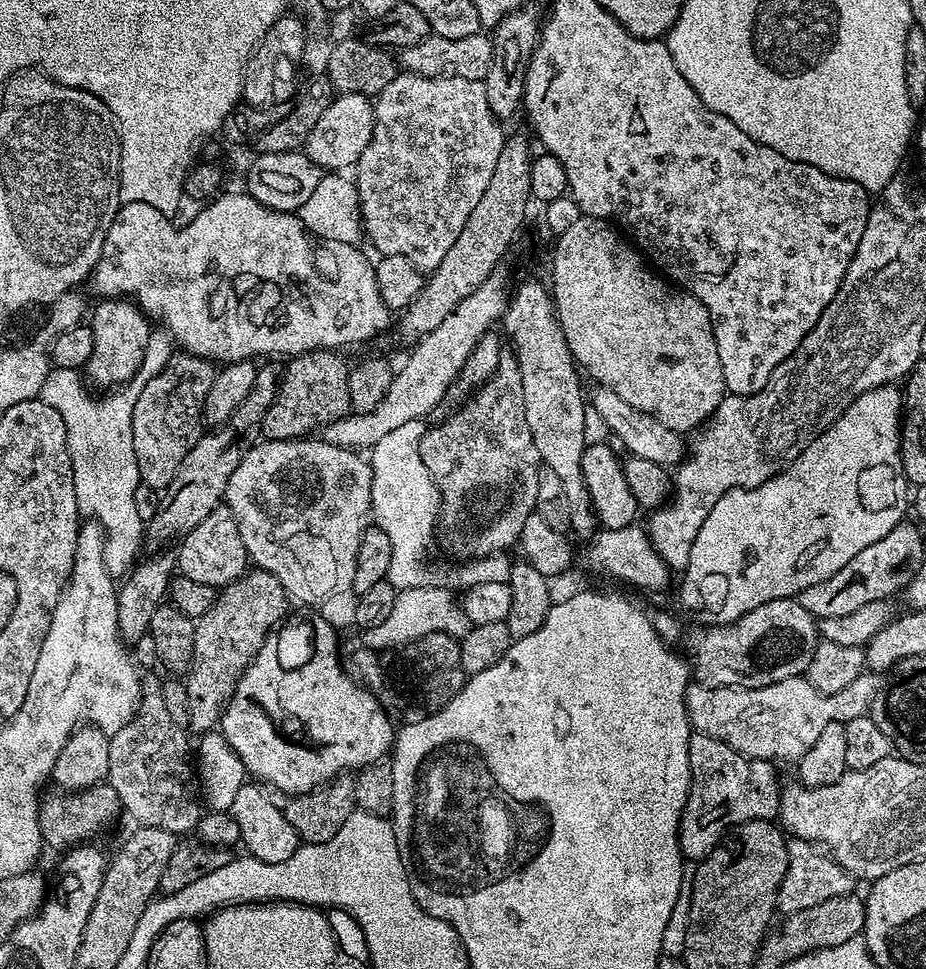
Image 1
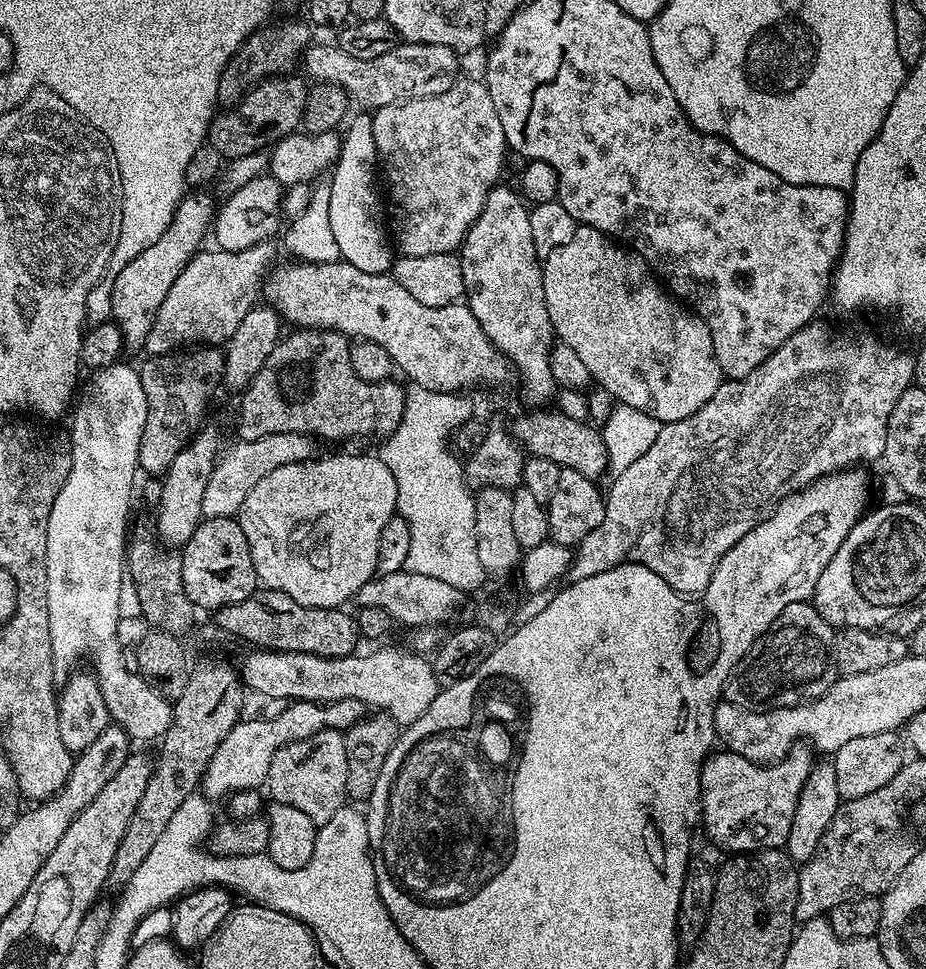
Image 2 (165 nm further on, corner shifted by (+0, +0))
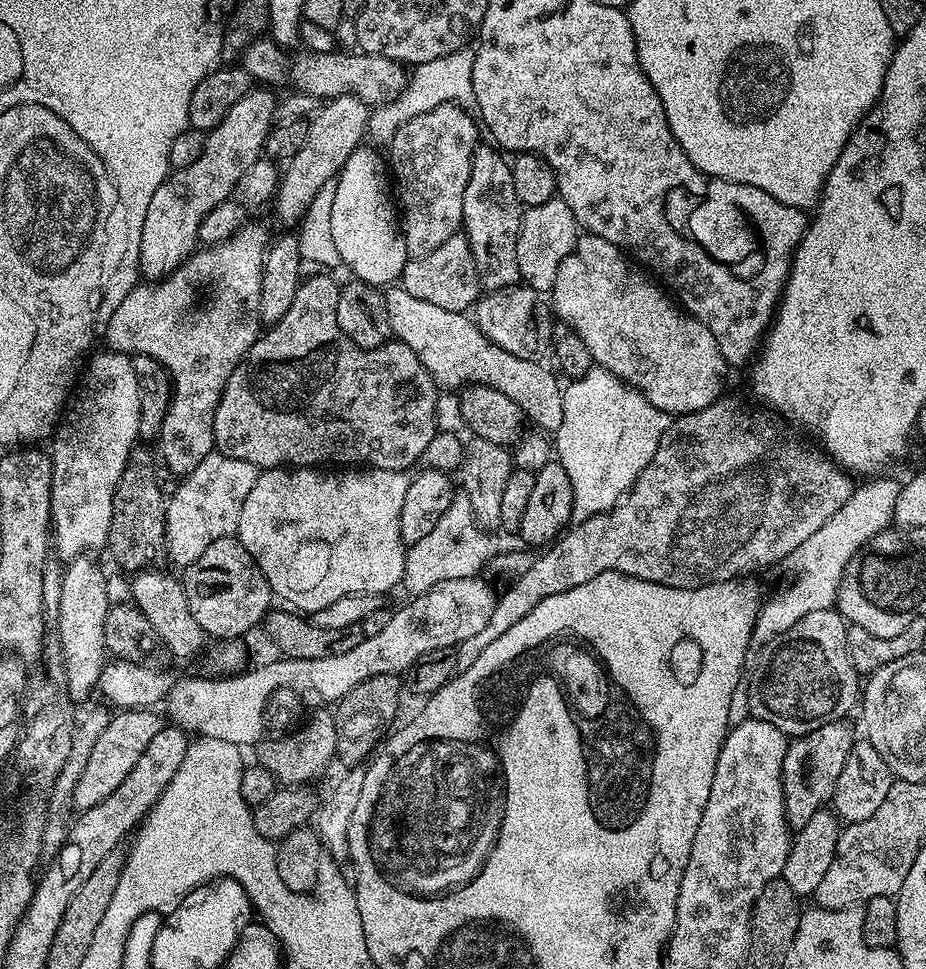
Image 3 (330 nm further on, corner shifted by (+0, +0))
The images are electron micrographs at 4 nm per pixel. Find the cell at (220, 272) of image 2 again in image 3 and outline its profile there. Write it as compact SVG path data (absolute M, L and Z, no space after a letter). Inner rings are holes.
M352 95L336 96L325 101L315 111L307 123L307 136L302 149L287 161L277 181L272 207L274 206L274 212L282 223L292 226L300 223L310 203L317 197L318 190L339 175L346 159L363 143L362 138L365 139L369 111L366 104Z

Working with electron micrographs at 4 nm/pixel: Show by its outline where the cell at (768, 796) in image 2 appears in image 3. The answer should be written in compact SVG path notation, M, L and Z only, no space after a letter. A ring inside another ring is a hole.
M847 719L835 720L805 736L795 737L789 743L784 759L784 805L788 815L788 826L798 830L814 818L831 801L838 774L850 758L854 743L852 728Z

